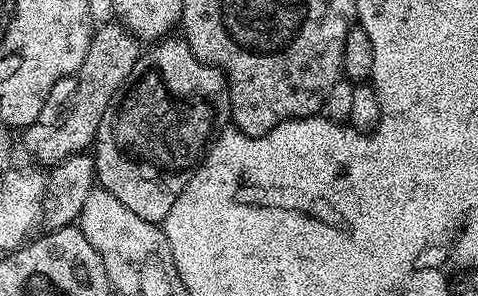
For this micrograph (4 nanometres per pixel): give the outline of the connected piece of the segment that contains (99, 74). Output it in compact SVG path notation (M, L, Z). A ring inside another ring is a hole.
M112 21L94 29L87 56L75 75L77 87L73 90L73 103L70 104L65 119L58 126L34 124L24 127L25 150L31 157L38 158L33 160L42 167L55 167L60 162L66 162L72 154L80 154L92 147L97 140L99 124L103 124L103 112L107 112L111 100L117 95L127 76L131 76L131 68L135 68L143 53L137 37L126 26L122 26L120 21Z

